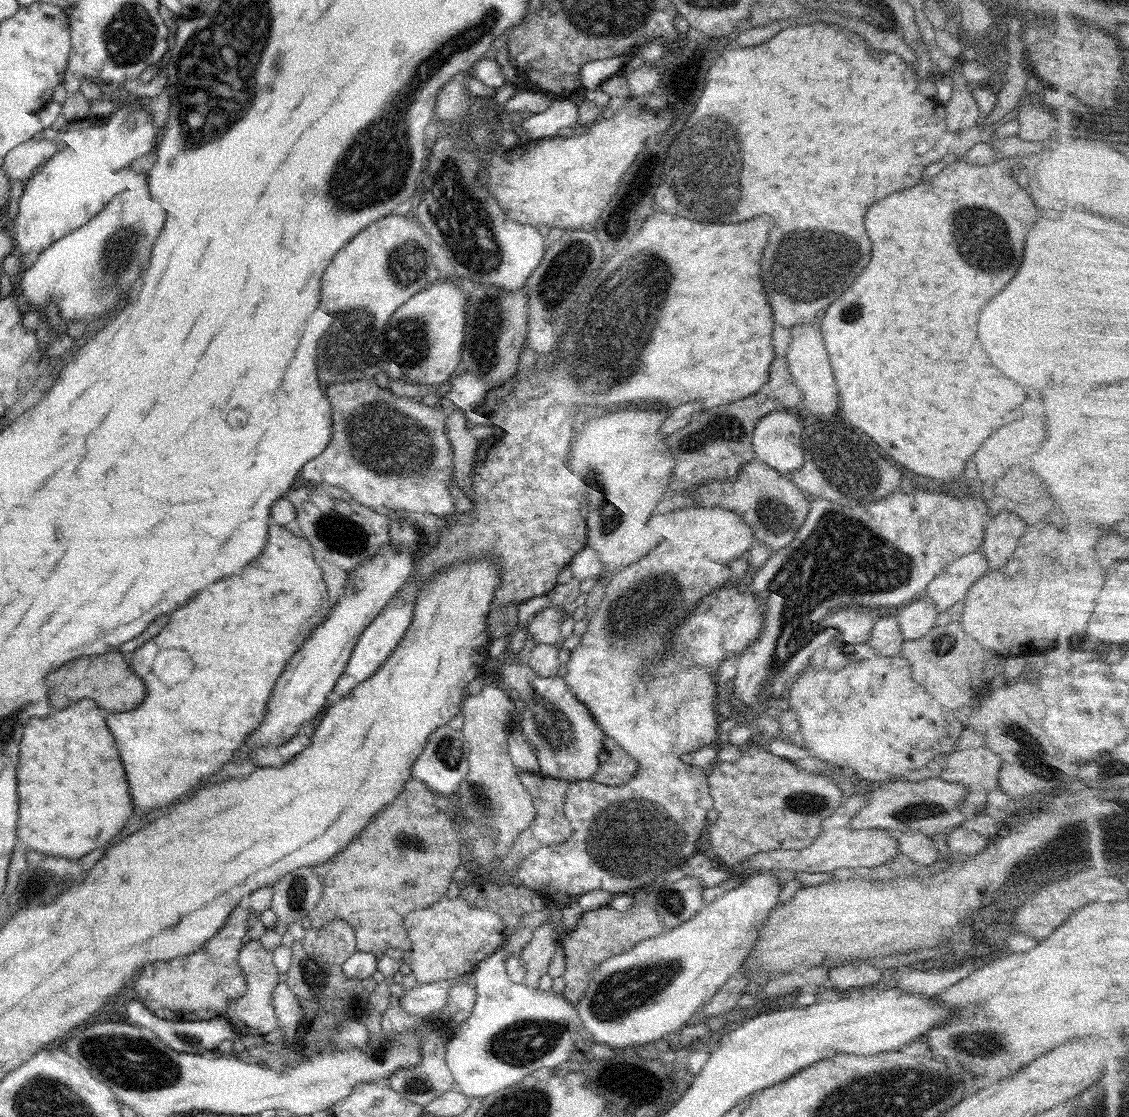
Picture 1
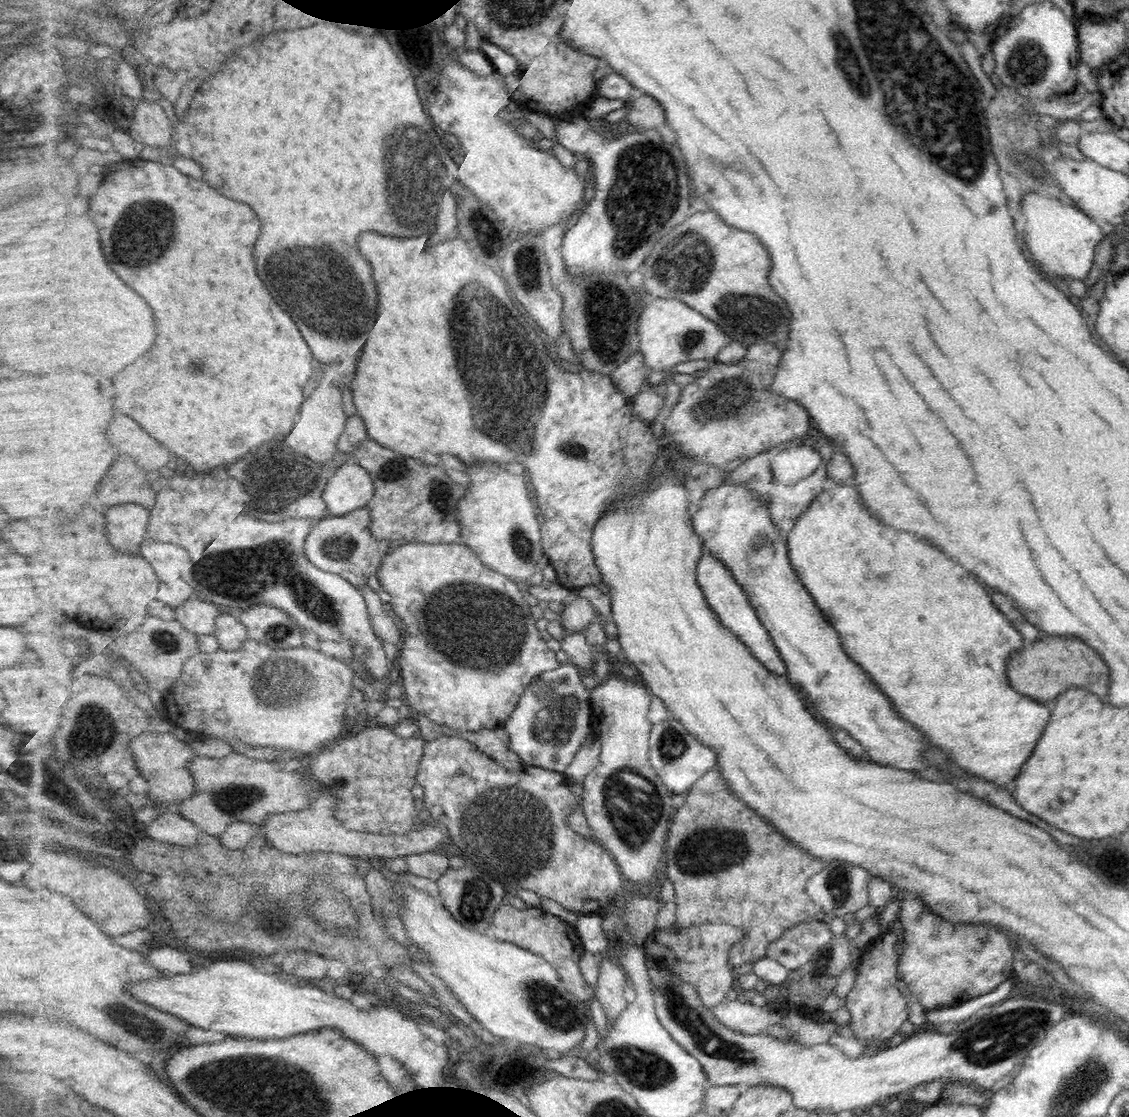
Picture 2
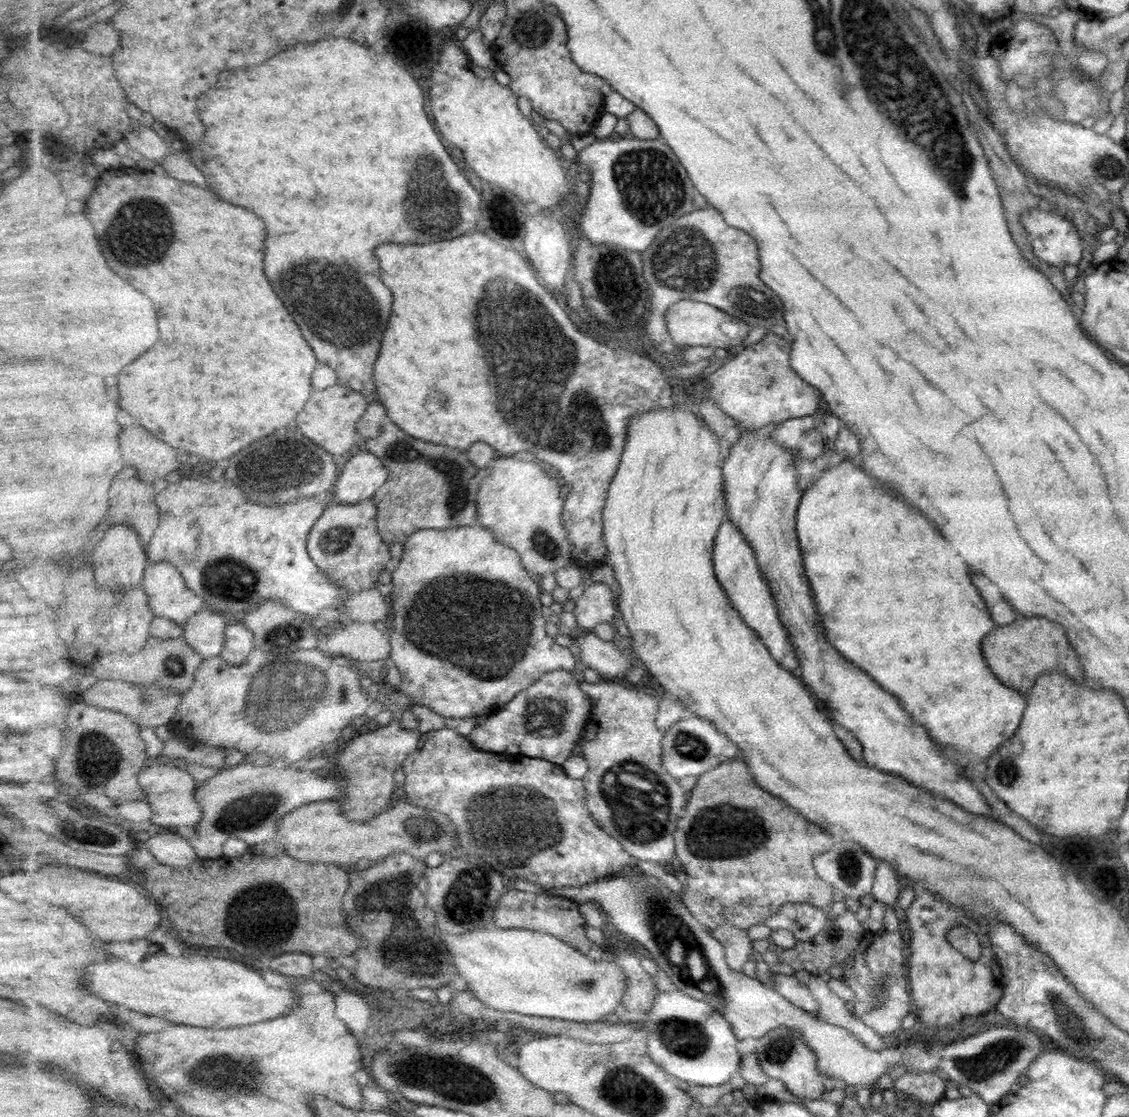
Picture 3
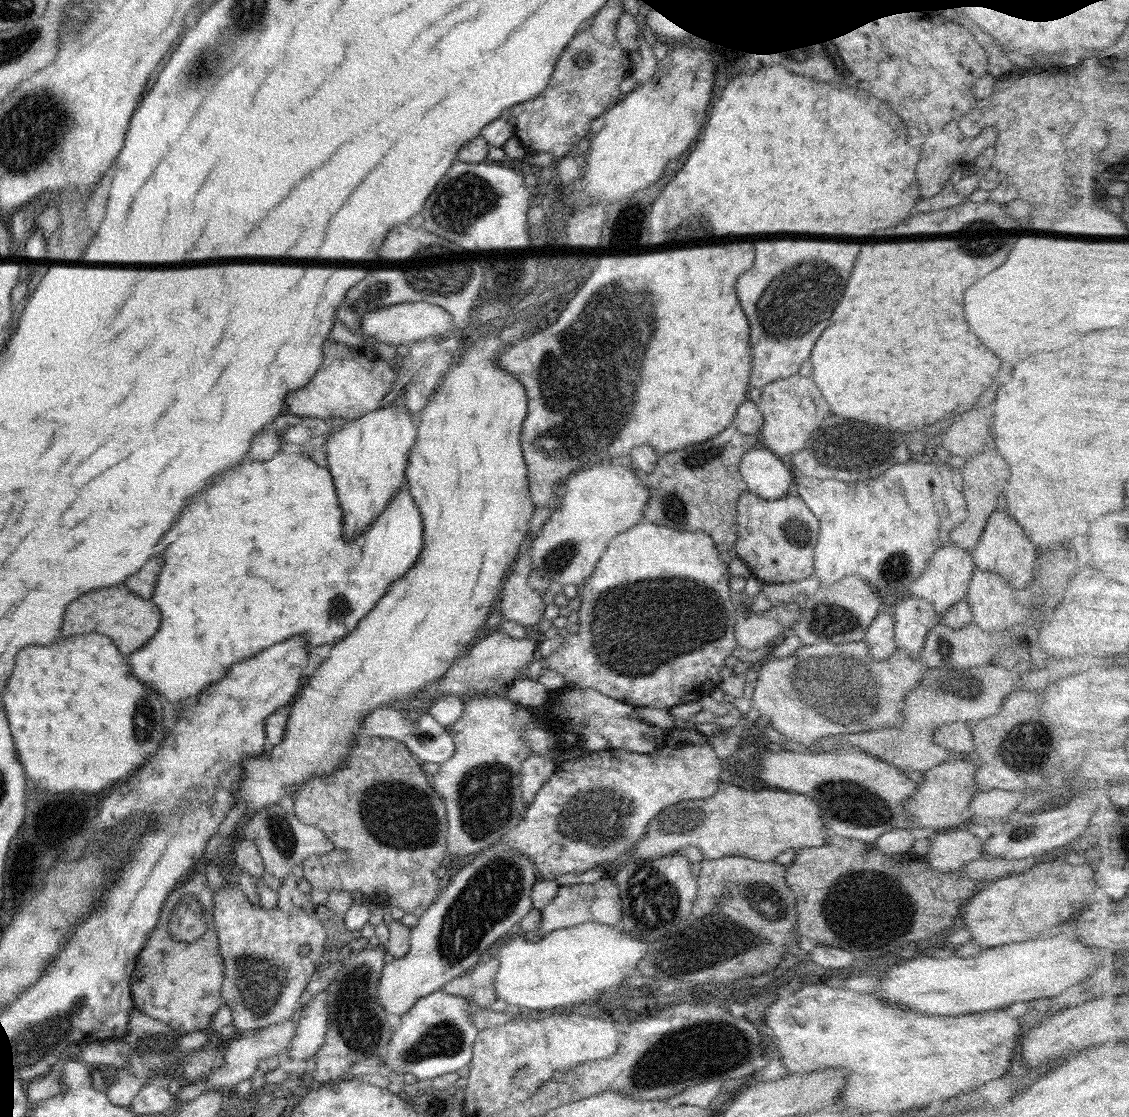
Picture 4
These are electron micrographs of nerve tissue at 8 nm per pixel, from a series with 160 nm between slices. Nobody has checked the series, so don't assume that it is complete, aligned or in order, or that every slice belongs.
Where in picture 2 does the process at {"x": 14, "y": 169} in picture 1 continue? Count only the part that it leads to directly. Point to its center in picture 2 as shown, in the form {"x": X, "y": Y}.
{"x": 1108, "y": 150}

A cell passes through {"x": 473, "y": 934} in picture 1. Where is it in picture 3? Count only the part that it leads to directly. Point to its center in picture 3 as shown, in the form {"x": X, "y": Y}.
{"x": 736, "y": 945}

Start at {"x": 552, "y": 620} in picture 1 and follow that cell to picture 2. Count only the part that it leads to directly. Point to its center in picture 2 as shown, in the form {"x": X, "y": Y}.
{"x": 577, "y": 615}

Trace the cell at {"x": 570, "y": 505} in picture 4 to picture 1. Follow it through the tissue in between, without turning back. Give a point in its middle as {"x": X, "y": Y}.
{"x": 620, "y": 475}

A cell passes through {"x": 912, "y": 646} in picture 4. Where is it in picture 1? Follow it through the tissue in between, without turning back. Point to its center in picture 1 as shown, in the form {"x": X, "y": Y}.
{"x": 918, "y": 619}

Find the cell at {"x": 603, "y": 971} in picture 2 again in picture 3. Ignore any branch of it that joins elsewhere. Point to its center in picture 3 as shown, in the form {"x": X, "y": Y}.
{"x": 640, "y": 990}

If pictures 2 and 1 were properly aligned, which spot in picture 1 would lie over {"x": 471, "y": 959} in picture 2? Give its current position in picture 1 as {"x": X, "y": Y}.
{"x": 676, "y": 964}

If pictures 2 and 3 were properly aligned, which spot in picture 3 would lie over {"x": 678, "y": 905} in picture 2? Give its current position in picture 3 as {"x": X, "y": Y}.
{"x": 690, "y": 878}

